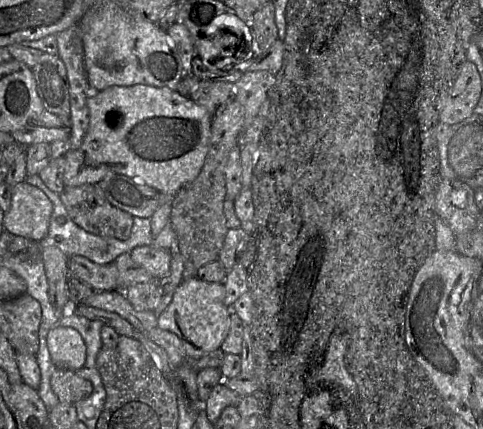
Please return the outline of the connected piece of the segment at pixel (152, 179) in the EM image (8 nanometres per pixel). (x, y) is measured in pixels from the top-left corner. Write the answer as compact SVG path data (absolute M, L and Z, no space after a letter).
M143 84L110 86L91 91L87 98L89 126L79 148L65 154L64 185L76 187L96 184L108 175L122 174L141 181L160 193L160 206L150 218L153 238L169 224L172 199L186 184L200 173L209 149L213 116L204 107L168 87Z

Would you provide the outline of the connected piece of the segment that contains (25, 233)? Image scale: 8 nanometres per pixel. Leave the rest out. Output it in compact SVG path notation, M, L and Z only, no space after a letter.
M23 181L13 188L11 205L3 219L4 230L12 236L40 241L48 234L52 210L46 194Z

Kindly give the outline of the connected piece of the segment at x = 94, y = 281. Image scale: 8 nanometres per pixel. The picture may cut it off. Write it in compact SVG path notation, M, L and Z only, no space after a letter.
M68 256L70 276L88 284L94 292L118 290L118 269L110 263L96 264L83 256Z

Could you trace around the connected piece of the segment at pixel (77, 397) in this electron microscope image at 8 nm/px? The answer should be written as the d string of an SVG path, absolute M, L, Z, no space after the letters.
M57 368L51 376L50 384L59 403L75 404L92 393L92 383L70 370Z

